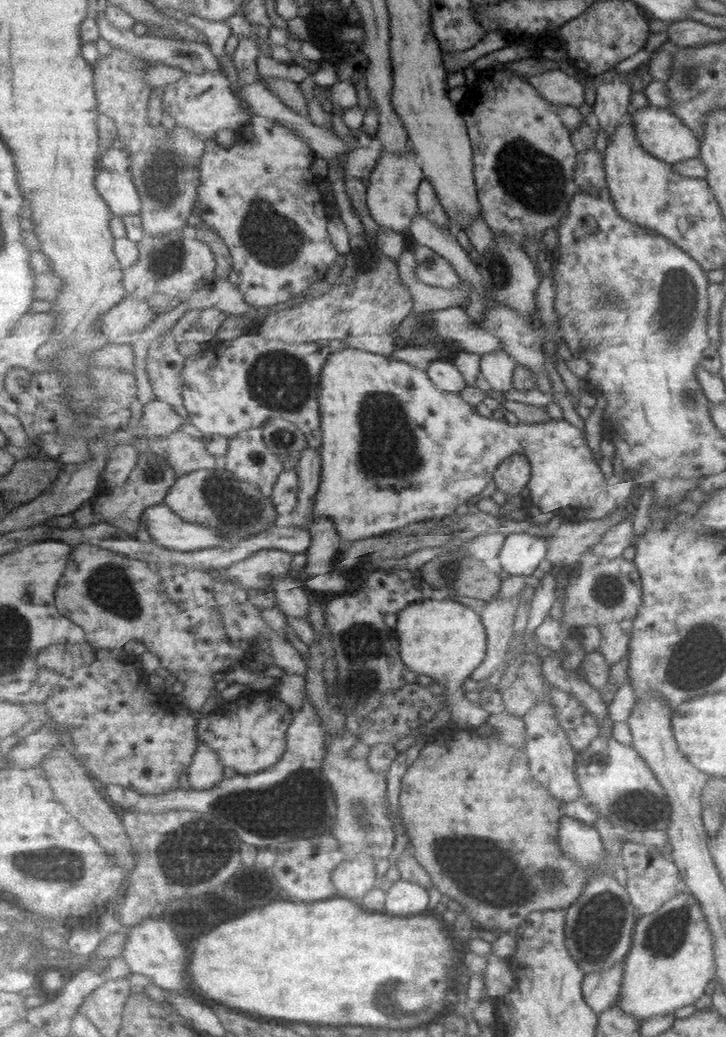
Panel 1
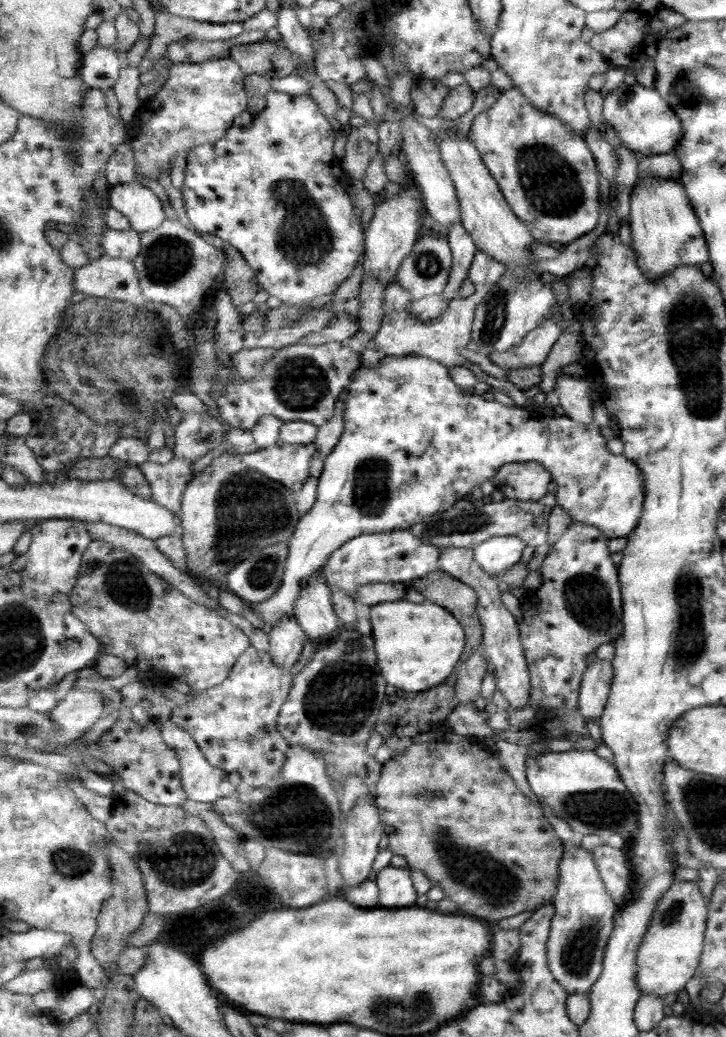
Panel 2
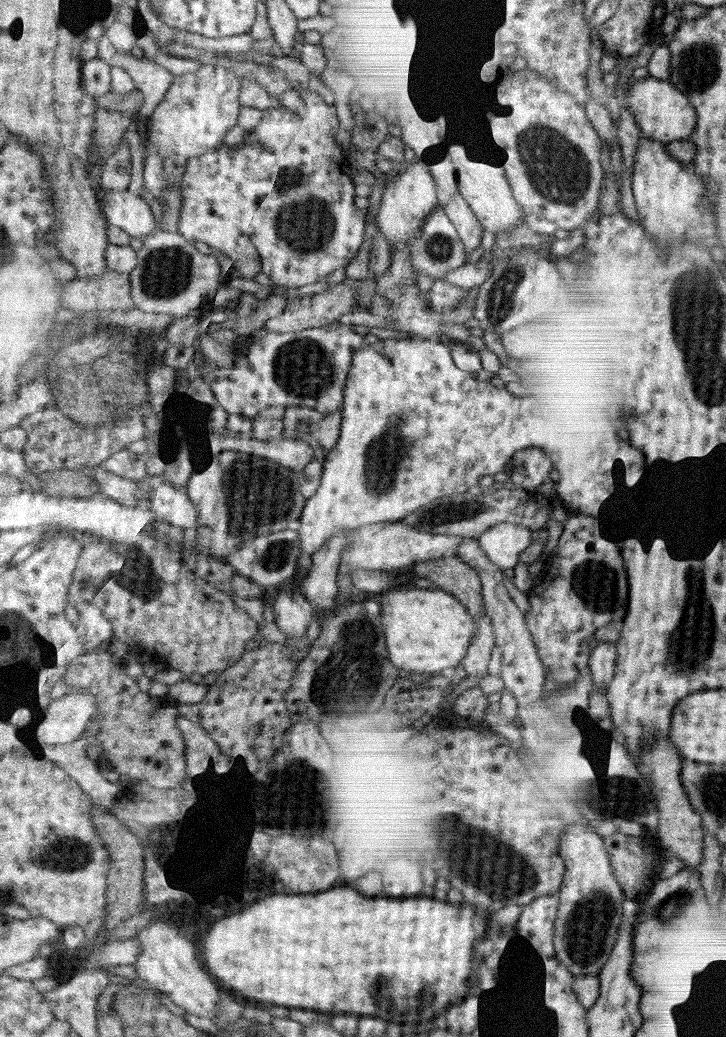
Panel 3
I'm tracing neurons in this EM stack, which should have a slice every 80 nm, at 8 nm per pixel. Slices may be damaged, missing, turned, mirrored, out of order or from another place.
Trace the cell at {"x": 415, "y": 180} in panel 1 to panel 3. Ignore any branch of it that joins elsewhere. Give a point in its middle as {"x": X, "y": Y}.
{"x": 411, "y": 197}

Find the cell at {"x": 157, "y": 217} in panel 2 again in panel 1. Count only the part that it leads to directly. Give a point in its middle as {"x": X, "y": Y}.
{"x": 120, "y": 191}

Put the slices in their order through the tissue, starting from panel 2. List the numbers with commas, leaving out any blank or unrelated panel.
2, 3, 1

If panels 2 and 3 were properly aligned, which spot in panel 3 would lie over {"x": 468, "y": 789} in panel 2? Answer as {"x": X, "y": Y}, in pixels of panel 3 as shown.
{"x": 474, "y": 775}

